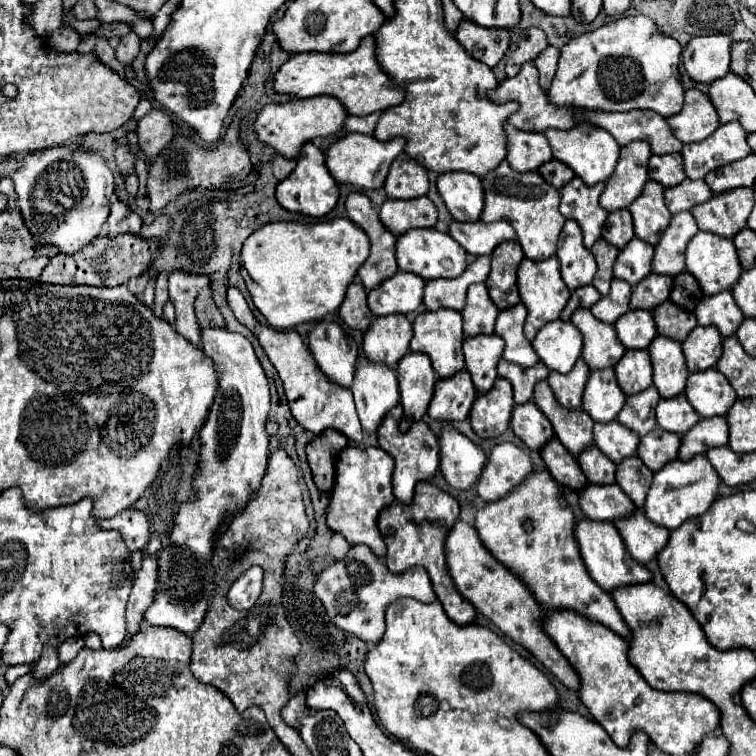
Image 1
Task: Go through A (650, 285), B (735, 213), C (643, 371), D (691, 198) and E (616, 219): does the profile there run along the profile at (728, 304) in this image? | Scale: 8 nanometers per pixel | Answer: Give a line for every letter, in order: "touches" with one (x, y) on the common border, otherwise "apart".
A: apart
B: apart
C: apart
D: apart
E: apart

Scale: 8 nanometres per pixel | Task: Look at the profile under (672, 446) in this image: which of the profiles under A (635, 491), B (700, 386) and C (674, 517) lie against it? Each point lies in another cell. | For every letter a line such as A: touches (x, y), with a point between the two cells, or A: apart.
A: touches (644, 464)
B: apart
C: touches (665, 464)

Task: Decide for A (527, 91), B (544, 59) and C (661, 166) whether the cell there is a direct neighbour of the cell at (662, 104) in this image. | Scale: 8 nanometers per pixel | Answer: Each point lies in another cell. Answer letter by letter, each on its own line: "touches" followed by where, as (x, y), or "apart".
A: touches (556, 104)
B: touches (555, 72)
C: apart

